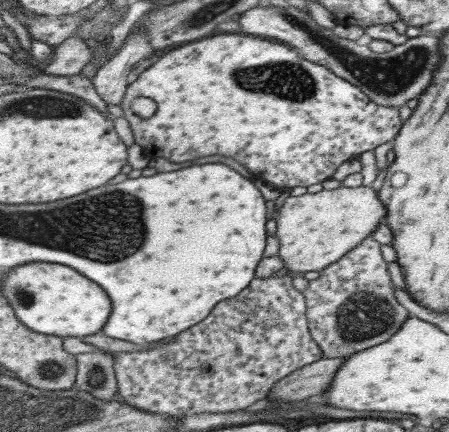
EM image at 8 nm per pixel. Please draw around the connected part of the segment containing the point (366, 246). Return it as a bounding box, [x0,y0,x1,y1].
[302,237,407,358]

